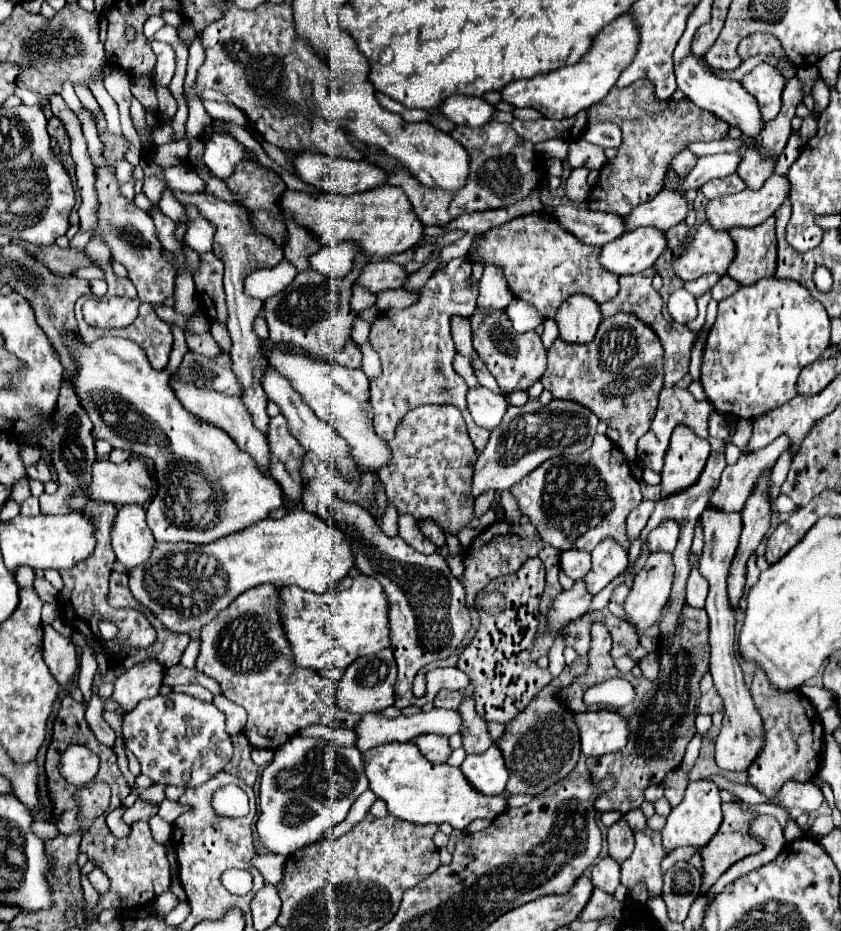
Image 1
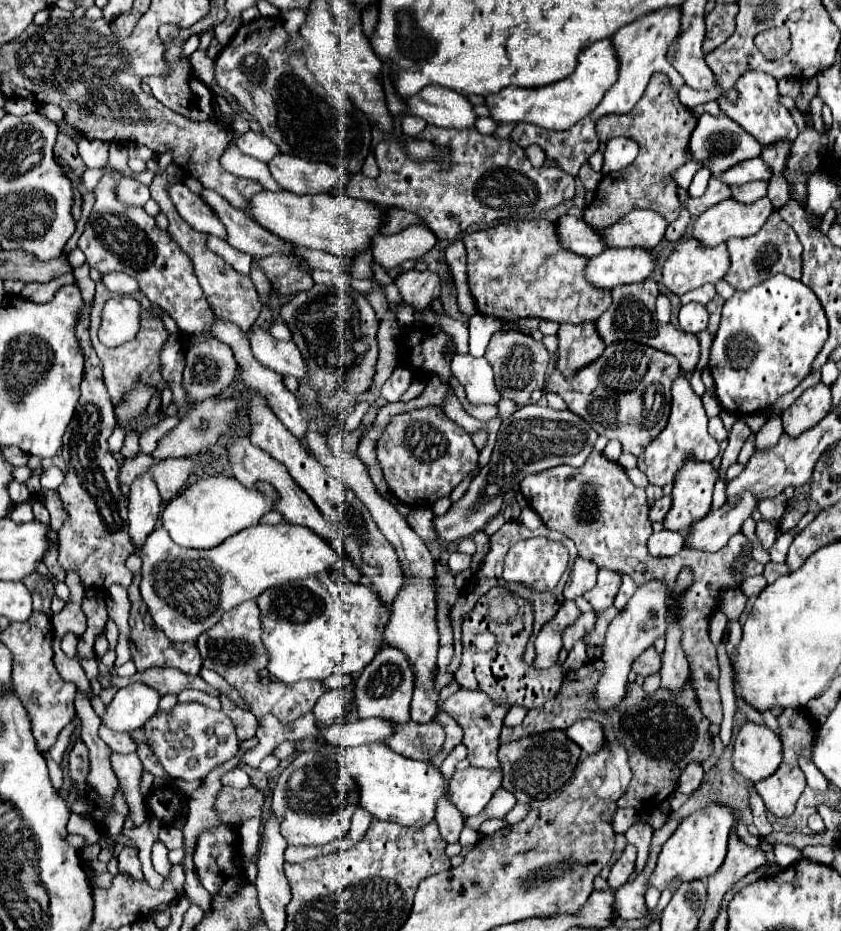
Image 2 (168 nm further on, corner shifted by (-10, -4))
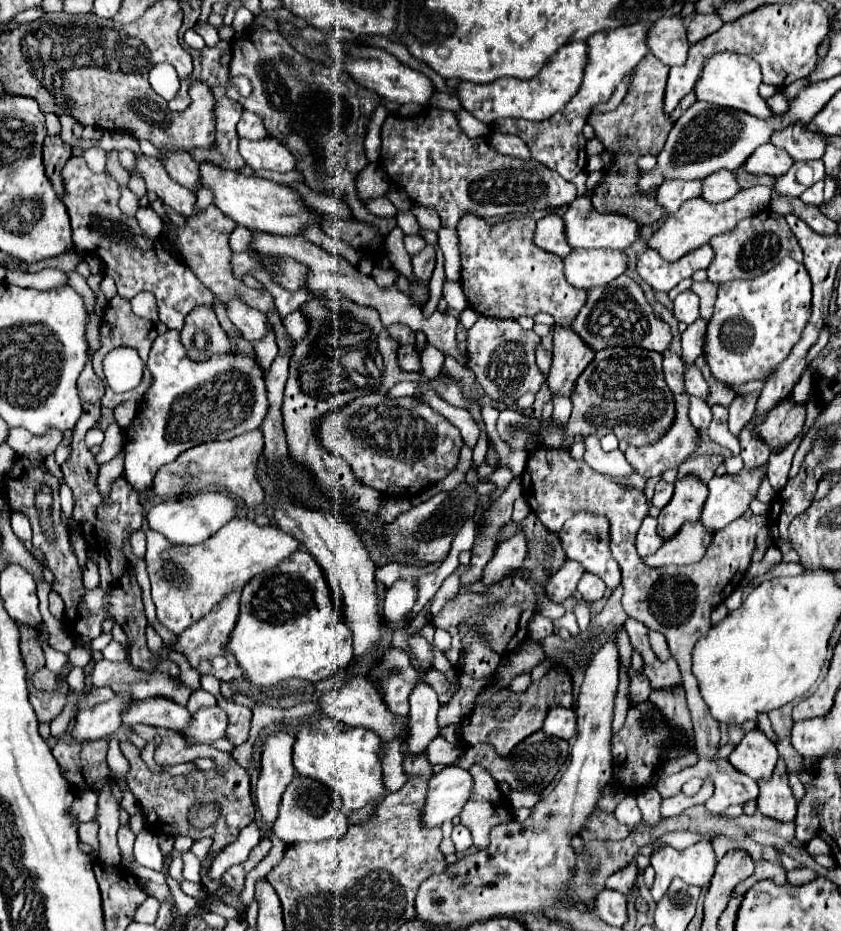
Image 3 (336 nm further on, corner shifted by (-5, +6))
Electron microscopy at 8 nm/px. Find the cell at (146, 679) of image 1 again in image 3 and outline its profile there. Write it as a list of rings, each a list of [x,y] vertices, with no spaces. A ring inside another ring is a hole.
[[[120,693],[106,703],[100,703],[92,709],[78,711],[74,727],[70,729],[70,735],[80,743],[108,737],[122,725],[120,717],[126,711],[126,705],[130,703],[130,699],[132,699],[130,695]]]

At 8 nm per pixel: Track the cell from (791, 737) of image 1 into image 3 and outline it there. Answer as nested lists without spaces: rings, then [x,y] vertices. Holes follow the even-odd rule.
[[[780,759],[774,777],[770,781],[758,781],[760,795],[758,795],[758,811],[776,821],[794,821],[796,819],[796,799],[788,785],[786,765]]]

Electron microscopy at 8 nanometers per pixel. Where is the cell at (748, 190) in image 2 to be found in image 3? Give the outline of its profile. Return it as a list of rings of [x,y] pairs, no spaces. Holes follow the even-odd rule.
[[[726,169],[712,173],[702,181],[702,199],[710,203],[722,203],[728,201],[738,193],[738,183],[734,181],[734,173],[726,173]]]

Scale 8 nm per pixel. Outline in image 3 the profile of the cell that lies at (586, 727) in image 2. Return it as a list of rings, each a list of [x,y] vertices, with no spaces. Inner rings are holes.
[[[554,707],[548,711],[542,731],[548,737],[558,737],[558,739],[572,739],[576,735],[576,711],[566,709],[566,707]]]

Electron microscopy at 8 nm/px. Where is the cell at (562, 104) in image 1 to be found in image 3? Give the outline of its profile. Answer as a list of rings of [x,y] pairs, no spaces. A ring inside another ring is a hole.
[[[574,41],[560,47],[552,59],[542,67],[542,71],[532,79],[514,79],[514,77],[502,77],[494,83],[486,85],[474,85],[470,81],[460,81],[456,87],[456,97],[460,99],[462,107],[472,113],[482,123],[490,125],[496,119],[504,117],[520,117],[528,121],[542,121],[546,117],[552,117],[558,109],[578,93],[578,85],[582,83],[582,57],[586,57],[586,43]]]

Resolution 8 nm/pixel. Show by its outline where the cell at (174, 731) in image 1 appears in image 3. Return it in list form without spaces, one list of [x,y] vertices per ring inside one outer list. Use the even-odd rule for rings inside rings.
[[[218,705],[200,709],[196,715],[192,715],[190,729],[186,729],[184,733],[188,737],[186,743],[202,745],[202,743],[216,741],[226,735],[226,725],[228,725],[228,717]]]

